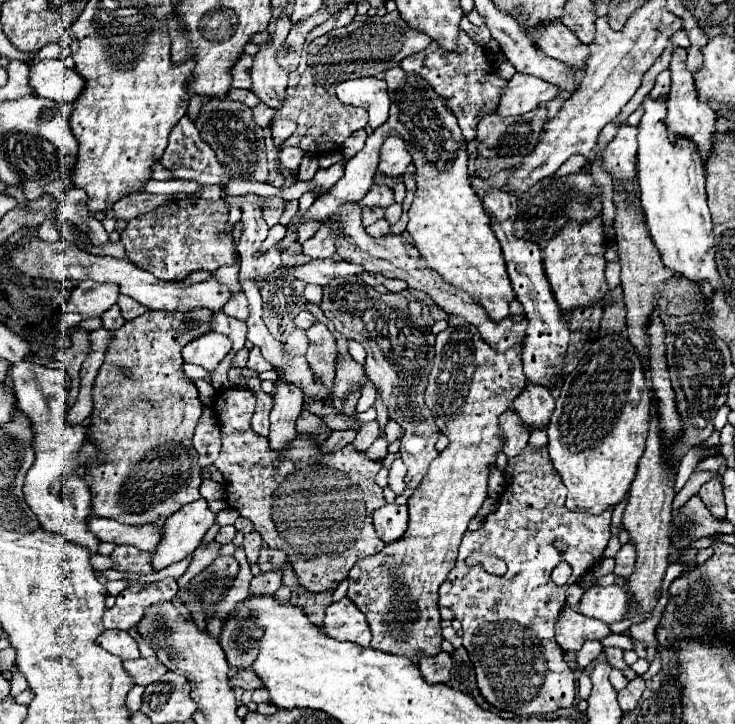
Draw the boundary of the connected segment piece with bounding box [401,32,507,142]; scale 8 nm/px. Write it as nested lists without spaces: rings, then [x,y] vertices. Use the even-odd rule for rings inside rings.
[[[465,32],[459,36],[459,50],[455,54],[443,54],[435,42],[431,42],[425,50],[407,56],[401,62],[401,68],[405,72],[415,72],[421,78],[425,78],[435,92],[445,98],[447,108],[457,116],[459,126],[463,130],[465,140],[473,140],[477,134],[477,124],[481,122],[483,116],[491,114],[499,102],[499,92],[507,82],[495,74],[491,68],[491,62],[487,58],[487,52],[479,48]]]

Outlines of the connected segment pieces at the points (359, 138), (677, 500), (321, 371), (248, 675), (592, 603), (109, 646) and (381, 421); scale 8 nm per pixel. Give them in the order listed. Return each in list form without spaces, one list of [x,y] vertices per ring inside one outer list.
[[[359,130],[359,132],[351,134],[345,140],[345,144],[343,144],[343,156],[345,156],[345,160],[349,160],[351,156],[355,156],[365,146],[365,138],[367,138],[367,132],[365,130]]]
[[[699,471],[693,473],[685,486],[675,495],[672,502],[673,510],[678,510],[680,507],[693,496],[697,495],[701,486],[715,476],[712,471]]]
[[[315,324],[307,330],[307,336],[309,336],[307,360],[311,362],[311,370],[315,370],[315,374],[319,374],[319,378],[327,382],[327,386],[333,386],[337,356],[333,334],[327,330],[325,324]]]
[[[237,670],[233,676],[231,676],[231,686],[239,686],[243,690],[257,690],[257,688],[263,688],[259,676],[253,672],[253,670]]]
[[[615,584],[607,588],[591,586],[589,590],[585,590],[579,602],[579,612],[589,618],[597,618],[605,624],[619,622],[629,612],[629,596],[625,594],[623,588]]]
[[[105,630],[97,638],[97,642],[99,642],[99,646],[103,646],[107,652],[119,656],[121,660],[139,658],[137,642],[131,638],[129,632],[123,632],[123,630]]]
[[[377,392],[376,394],[376,400],[373,406],[377,411],[376,421],[378,422],[378,425],[379,425],[379,431],[381,433],[385,433],[385,427],[389,420],[388,410],[382,402],[379,392]]]

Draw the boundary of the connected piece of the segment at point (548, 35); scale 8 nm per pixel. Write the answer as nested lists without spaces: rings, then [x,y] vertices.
[[[547,26],[547,30],[539,34],[539,48],[573,70],[583,70],[589,60],[589,48],[581,44],[567,26]]]

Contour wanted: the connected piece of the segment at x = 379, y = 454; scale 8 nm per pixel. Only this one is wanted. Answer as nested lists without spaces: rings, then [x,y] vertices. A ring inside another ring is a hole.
[[[379,436],[377,442],[373,442],[371,448],[369,448],[365,454],[367,454],[369,460],[383,460],[383,458],[387,456],[387,446],[389,446],[387,440],[385,440],[383,436]]]

